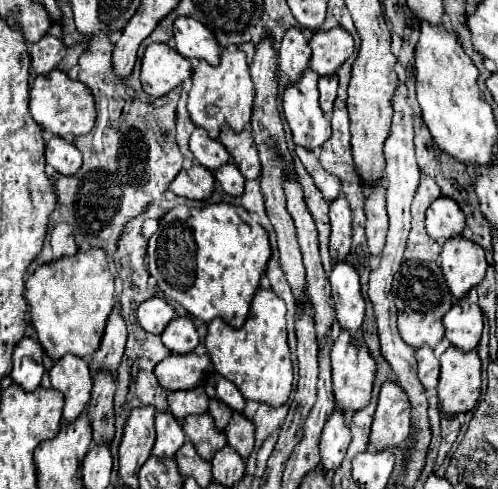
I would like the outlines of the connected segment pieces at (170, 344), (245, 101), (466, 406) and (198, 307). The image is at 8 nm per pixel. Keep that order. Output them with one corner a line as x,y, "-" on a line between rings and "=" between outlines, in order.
176,317
162,333
162,343
174,353
190,353
200,343
196,327
188,317
=
222,51
220,65
212,67
210,63
200,61
200,65
192,73
192,89
188,93
188,113
198,127
204,127
212,139
218,137
220,127
228,123
234,131
242,131
252,115
254,103
254,87
246,63
246,53
236,51
=
448,347
440,357
438,403
442,413
460,415
472,411
482,385
482,363
476,351
=
214,203
206,207
178,205
160,219
158,231
148,241
148,259
148,271
158,281
158,289
166,295
166,299
178,301
192,317
206,323
220,317
232,327
242,327
270,259
270,243
268,233
250,219
244,207
230,203

